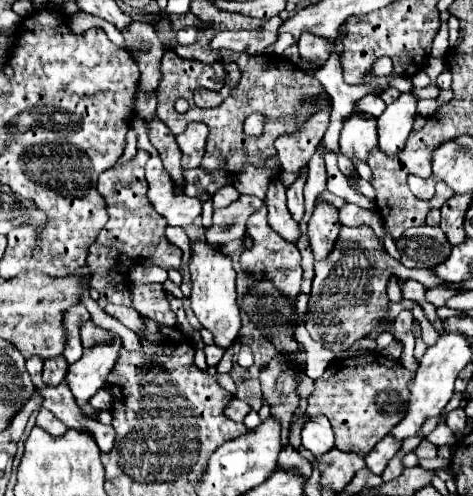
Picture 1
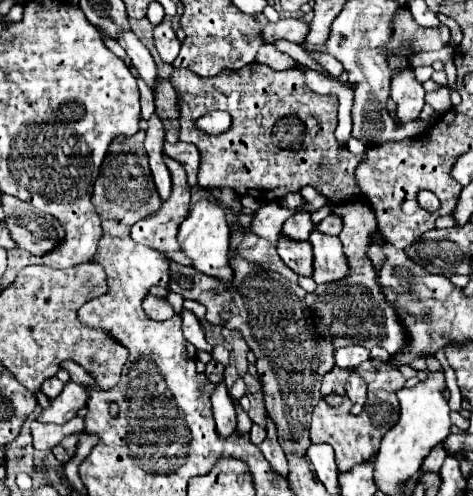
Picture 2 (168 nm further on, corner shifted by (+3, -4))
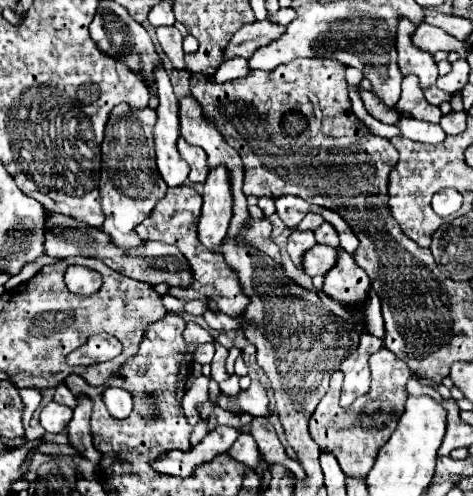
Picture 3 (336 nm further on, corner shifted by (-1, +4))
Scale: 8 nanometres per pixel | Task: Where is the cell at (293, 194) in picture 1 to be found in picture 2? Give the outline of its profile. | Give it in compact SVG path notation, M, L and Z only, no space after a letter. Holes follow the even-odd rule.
M294 212L294 216L290 216L284 224L284 236L294 238L294 240L308 240L312 230L312 220L310 220L310 212Z

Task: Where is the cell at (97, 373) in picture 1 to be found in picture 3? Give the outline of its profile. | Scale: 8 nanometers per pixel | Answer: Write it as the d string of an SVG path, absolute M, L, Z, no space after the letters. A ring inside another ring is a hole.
M48 402L40 414L40 424L50 434L60 434L70 420L72 420L72 410L56 402Z

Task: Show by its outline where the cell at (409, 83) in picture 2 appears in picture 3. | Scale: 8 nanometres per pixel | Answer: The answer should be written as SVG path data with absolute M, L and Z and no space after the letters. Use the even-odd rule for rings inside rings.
M400 16L398 34L396 34L396 50L398 50L398 66L402 74L416 74L420 78L420 88L428 88L438 78L438 66L430 52L420 50L412 42L412 34L416 32L416 24Z

